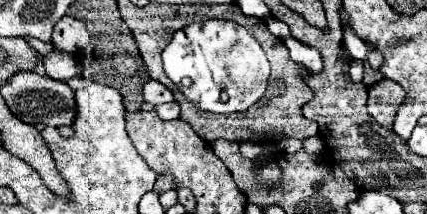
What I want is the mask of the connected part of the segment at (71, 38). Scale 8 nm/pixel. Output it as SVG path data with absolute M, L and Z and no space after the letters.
M63 17L53 29L55 51L75 53L89 45L89 31L83 21L73 17Z

